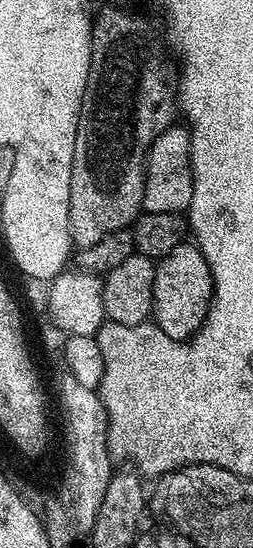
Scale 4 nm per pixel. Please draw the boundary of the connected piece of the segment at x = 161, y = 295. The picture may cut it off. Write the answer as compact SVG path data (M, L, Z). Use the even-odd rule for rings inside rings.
M181 243L157 262L152 287L152 321L160 327L160 331L164 331L164 335L177 341L193 337L202 326L213 297L214 280L210 274L210 265L197 245Z

